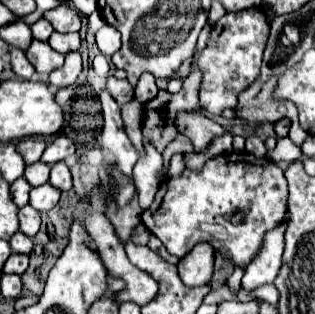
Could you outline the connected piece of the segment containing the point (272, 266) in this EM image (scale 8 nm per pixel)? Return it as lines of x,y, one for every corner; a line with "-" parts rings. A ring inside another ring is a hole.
285,214
285,218
265,234
263,238
263,246
259,248
257,256
249,262
249,266
245,268
245,276
241,280
241,286
245,290
253,290
261,284
271,284
275,280
275,276
279,274
281,268
281,254
283,254
283,246
285,246
285,228
289,222
289,214

